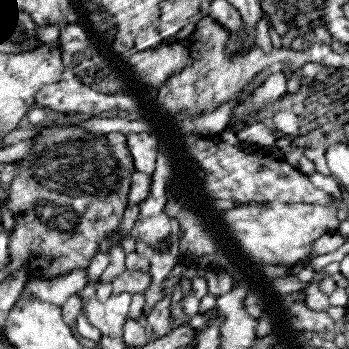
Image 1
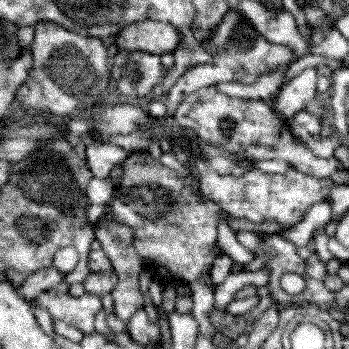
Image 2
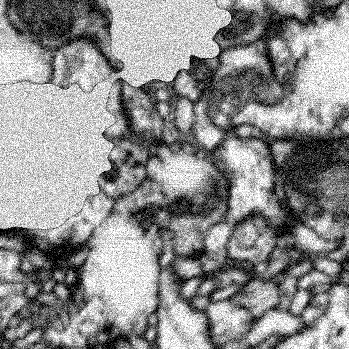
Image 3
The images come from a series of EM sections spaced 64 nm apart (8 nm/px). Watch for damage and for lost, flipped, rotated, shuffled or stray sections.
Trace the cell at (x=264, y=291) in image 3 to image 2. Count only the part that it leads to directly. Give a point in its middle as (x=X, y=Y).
(x=103, y=283)

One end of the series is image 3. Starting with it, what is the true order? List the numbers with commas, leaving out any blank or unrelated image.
3, 1, 2

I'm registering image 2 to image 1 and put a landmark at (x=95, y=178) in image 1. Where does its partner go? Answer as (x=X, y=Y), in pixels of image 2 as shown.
(x=56, y=188)

